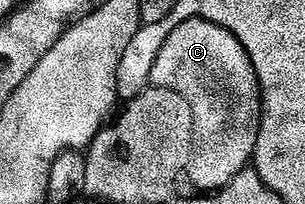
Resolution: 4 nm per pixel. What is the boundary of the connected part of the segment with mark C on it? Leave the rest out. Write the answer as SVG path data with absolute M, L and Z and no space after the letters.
M203 21L184 22L168 42L166 50L160 50L160 58L154 60L156 70L150 70L149 83L173 90L184 98L192 117L192 143L200 142L200 185L214 186L225 183L228 175L239 169L251 150L256 131L257 93L255 79L244 51L228 34Z

